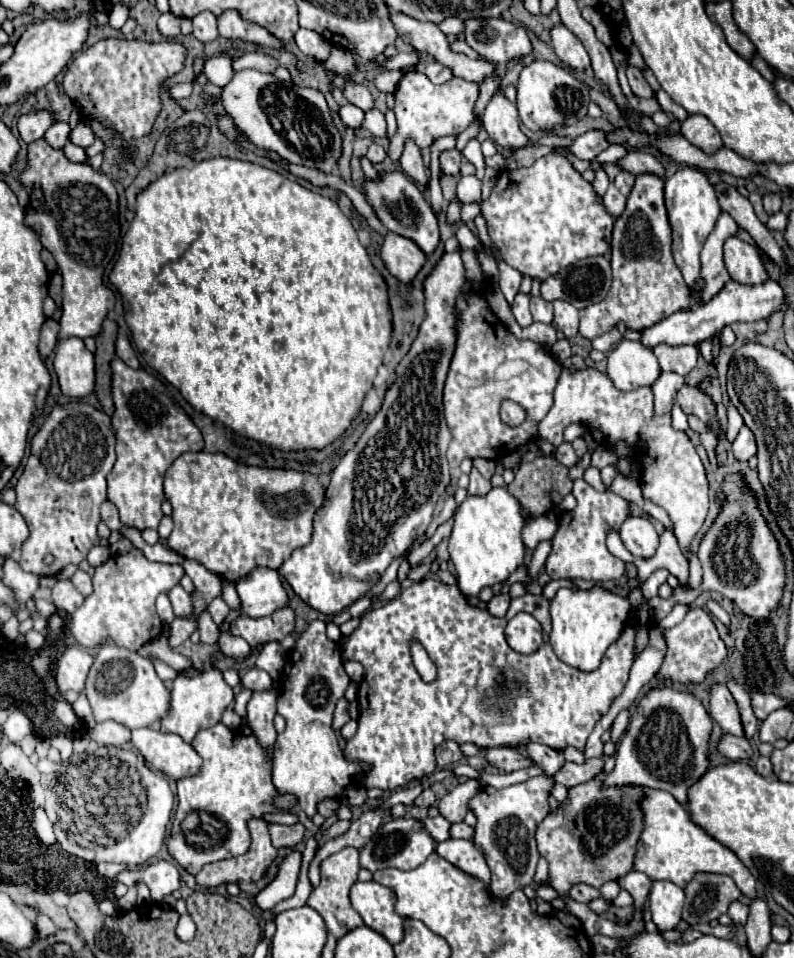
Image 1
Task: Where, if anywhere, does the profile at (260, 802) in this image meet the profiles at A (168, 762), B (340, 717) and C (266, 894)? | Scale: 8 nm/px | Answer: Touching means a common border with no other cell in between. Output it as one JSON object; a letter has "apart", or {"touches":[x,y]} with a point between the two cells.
{"A":{"touches":[201,763]},"B":"apart","C":"apart"}

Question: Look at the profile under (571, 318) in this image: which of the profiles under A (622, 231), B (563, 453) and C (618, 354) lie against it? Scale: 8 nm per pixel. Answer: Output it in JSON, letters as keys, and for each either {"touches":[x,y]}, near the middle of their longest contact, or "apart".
{"A":{"touches":[578,321]},"B":"apart","C":"apart"}

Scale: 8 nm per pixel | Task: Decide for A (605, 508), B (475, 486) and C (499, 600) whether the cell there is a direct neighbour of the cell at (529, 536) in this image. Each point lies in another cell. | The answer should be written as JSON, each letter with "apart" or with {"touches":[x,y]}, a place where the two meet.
{"A":{"touches":[556,528]},"B":"apart","C":"apart"}

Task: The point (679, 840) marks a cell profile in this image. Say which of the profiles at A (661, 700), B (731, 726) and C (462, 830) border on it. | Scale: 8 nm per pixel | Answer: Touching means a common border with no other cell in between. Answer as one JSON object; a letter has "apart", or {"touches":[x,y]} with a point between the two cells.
{"A":{"touches":[667,792]},"B":"apart","C":"apart"}

